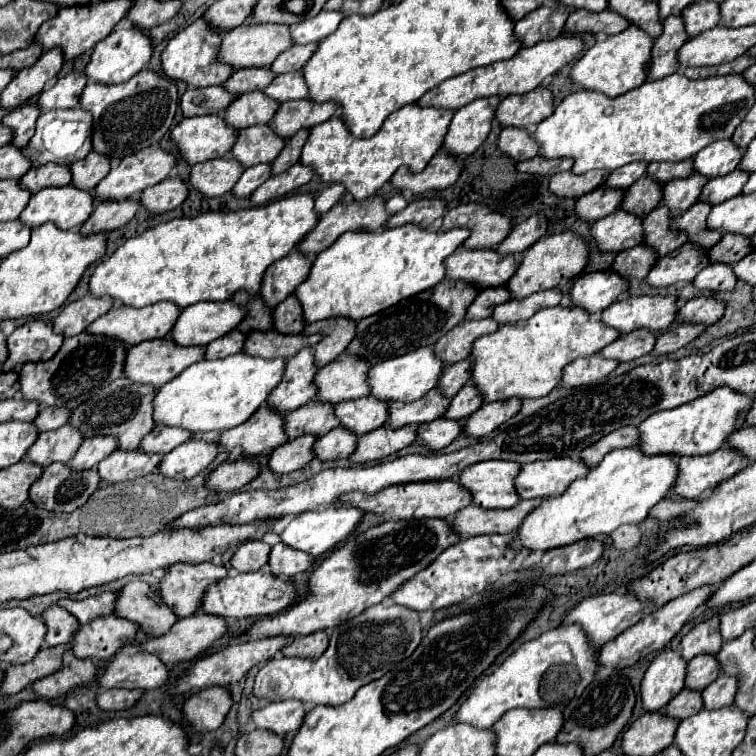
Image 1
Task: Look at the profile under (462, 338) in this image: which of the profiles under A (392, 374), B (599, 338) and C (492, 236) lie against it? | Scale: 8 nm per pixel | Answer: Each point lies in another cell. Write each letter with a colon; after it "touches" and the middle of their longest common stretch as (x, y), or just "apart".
A: touches (436, 356)
B: touches (479, 338)
C: apart

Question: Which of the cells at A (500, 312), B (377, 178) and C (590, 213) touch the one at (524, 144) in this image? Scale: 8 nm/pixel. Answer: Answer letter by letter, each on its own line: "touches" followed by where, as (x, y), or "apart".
A: apart
B: apart
C: apart

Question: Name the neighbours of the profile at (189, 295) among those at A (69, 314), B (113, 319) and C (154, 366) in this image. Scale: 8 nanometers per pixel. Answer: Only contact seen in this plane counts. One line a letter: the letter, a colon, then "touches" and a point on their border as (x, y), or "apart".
A: touches (102, 296)
B: touches (149, 305)
C: apart

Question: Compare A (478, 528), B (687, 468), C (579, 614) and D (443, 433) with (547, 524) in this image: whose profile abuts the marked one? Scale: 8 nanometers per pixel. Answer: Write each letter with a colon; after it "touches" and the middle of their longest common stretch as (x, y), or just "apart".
A: touches (529, 514)
B: touches (678, 473)
C: apart
D: apart

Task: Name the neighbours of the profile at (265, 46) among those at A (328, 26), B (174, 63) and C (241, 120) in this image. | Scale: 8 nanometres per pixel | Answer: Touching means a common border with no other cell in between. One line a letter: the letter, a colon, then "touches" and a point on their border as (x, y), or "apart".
A: touches (289, 35)
B: touches (217, 57)
C: apart

